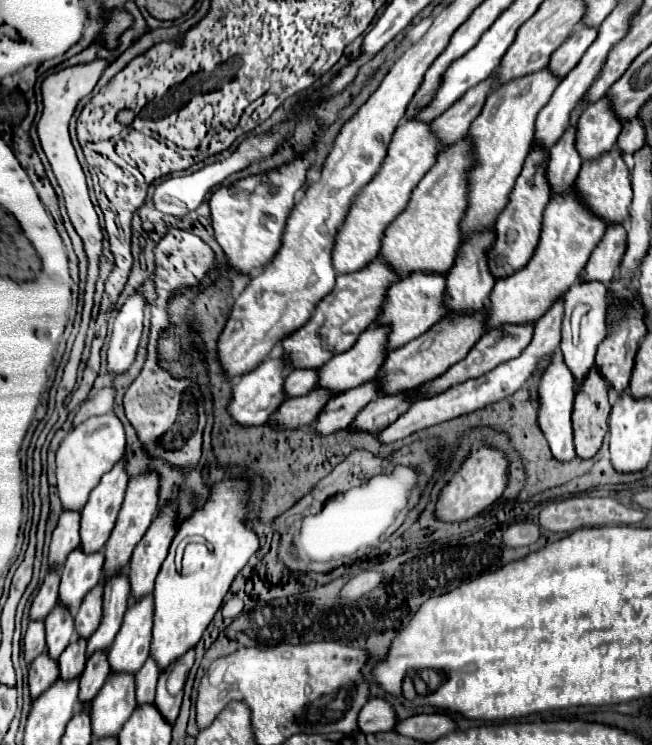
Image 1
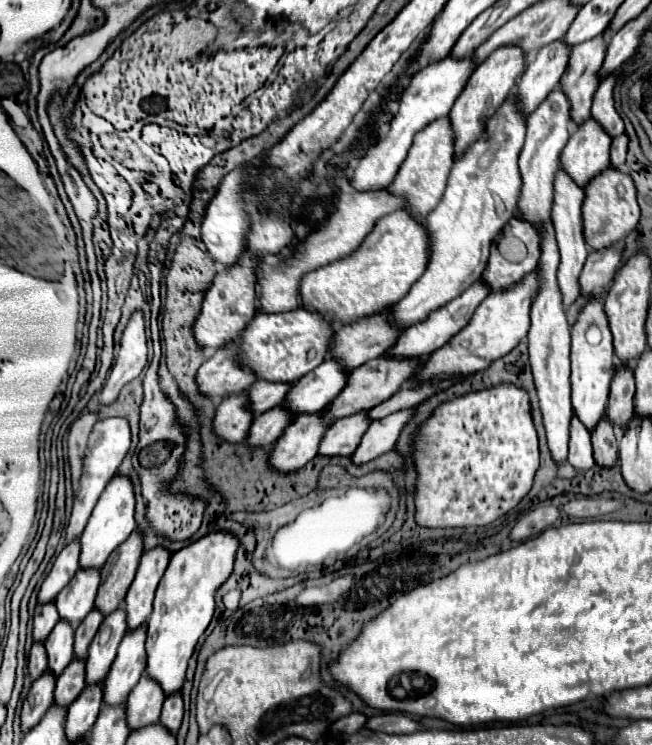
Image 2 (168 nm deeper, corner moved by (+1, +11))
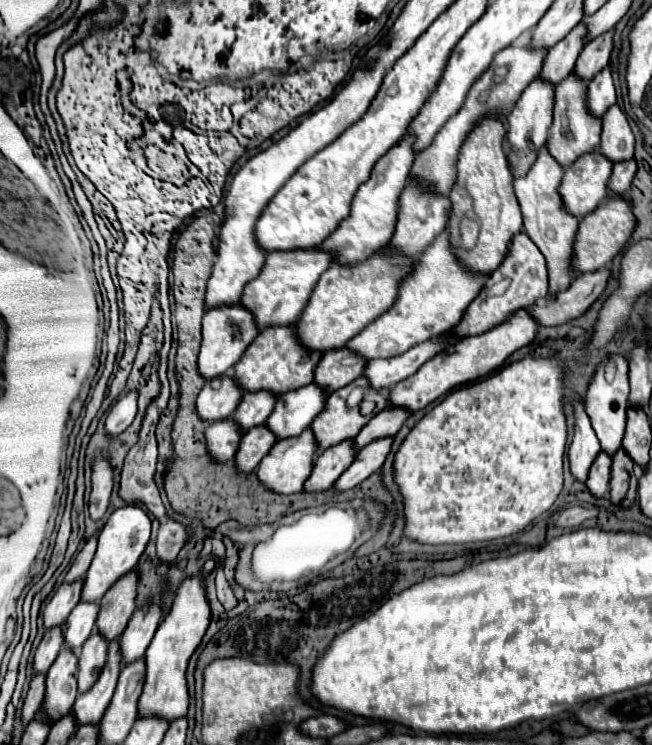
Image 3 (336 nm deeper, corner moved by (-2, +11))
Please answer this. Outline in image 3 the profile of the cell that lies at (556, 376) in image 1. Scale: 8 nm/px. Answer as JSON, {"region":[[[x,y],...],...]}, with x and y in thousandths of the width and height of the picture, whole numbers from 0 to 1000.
{"region":[[[920,605],[902,632],[899,654],[914,667],[933,667],[933,646],[936,646],[936,611],[929,605]]]}

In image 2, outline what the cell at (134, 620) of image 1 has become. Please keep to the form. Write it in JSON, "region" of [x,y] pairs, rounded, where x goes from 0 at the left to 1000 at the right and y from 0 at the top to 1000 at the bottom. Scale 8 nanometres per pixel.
{"region":[[[222,842],[195,847],[189,855],[179,885],[170,895],[167,909],[158,922],[158,944],[161,946],[192,946],[201,925],[213,917],[222,903]]]}

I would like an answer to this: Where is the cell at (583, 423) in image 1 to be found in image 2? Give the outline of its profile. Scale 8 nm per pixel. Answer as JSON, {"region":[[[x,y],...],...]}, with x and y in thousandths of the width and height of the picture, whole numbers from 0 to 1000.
{"region":[[[925,562],[916,576],[906,581],[910,592],[910,608],[913,608],[913,621],[922,627],[946,627],[946,608],[949,608],[949,589],[943,587],[940,570]]]}

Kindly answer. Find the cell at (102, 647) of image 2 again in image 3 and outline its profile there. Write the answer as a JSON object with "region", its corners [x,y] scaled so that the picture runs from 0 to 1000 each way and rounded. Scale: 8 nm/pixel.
{"region":[[[181,858],[166,860],[166,882],[163,893],[156,895],[147,917],[132,928],[117,936],[113,944],[113,962],[117,970],[150,970],[172,938],[178,911],[187,895],[187,877],[184,877],[184,863]]]}

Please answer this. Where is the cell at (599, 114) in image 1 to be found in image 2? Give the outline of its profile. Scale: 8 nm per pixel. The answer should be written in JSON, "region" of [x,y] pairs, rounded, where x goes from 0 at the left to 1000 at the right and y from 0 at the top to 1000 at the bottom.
{"region":[[[903,160],[873,184],[860,205],[860,224],[894,254],[906,238],[934,224],[934,200],[937,184],[913,168],[913,160]]]}

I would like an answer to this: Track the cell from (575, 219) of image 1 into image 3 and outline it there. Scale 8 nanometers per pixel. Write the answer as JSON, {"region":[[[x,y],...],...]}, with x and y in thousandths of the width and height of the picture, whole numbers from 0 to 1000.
{"region":[[[791,415],[776,431],[770,431],[770,436],[758,436],[755,442],[748,442],[736,450],[727,450],[727,452],[712,452],[690,468],[684,468],[675,477],[653,485],[632,506],[626,506],[601,519],[595,538],[601,544],[617,544],[629,552],[641,552],[641,549],[653,546],[656,541],[663,541],[666,536],[684,530],[696,519],[730,511],[730,509],[748,503],[752,498],[764,495],[773,487],[773,482],[782,479],[791,468],[813,463],[816,455],[822,452],[822,447],[825,447],[825,434],[813,423],[813,417]]]}

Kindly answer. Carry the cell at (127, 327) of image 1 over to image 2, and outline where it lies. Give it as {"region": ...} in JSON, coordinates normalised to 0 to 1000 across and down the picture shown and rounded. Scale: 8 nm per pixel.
{"region":[[[210,417],[201,431],[195,434],[195,442],[189,447],[186,468],[176,477],[176,487],[170,493],[167,509],[161,519],[155,522],[155,541],[170,544],[179,538],[186,522],[216,503],[219,493],[225,487],[225,452],[222,452],[222,431],[219,420]]]}

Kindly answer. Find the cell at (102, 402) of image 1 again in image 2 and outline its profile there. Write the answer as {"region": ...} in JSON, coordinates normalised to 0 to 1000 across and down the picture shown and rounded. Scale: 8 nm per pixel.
{"region":[[[146,554],[124,557],[106,576],[103,592],[106,592],[106,619],[109,619],[109,635],[112,635],[112,656],[121,659],[121,646],[127,638],[127,613],[137,595],[137,581],[149,565]]]}

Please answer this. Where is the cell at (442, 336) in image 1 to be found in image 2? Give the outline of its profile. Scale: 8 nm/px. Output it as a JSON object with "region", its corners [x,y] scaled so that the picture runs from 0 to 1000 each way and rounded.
{"region":[[[578,479],[566,487],[560,487],[557,493],[544,495],[541,501],[532,503],[532,517],[526,519],[526,525],[502,544],[498,549],[498,562],[505,568],[544,557],[544,554],[557,554],[572,549],[575,544],[581,544],[584,538],[594,538],[603,528],[609,528],[612,519],[618,519],[630,503],[637,501],[637,495],[643,493],[640,485],[612,485],[612,482],[597,482],[597,479]]]}

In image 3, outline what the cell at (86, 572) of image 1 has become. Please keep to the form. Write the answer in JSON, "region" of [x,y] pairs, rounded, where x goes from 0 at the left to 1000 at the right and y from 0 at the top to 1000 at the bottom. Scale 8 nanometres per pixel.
{"region":[[[126,804],[120,807],[120,812],[107,820],[101,836],[95,839],[101,868],[107,868],[113,874],[120,874],[126,868],[132,855],[138,855],[138,850],[144,847],[150,817],[153,815],[147,809],[126,807]]]}

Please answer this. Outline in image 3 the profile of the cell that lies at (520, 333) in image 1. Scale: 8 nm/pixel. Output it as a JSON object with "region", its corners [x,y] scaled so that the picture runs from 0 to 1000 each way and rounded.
{"region":[[[595,544],[589,552],[583,552],[580,557],[574,557],[555,576],[552,581],[543,587],[543,600],[555,603],[555,597],[564,597],[567,592],[580,589],[580,587],[592,587],[592,584],[607,584],[610,576],[617,573],[617,568],[626,562],[629,552],[623,552],[623,546],[601,546]]]}

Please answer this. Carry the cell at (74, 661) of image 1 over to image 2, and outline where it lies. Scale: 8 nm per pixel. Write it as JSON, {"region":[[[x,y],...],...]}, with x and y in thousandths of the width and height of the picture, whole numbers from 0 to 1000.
{"region":[[[112,885],[109,893],[87,909],[84,917],[84,946],[106,949],[115,936],[130,925],[130,893],[121,885]]]}

